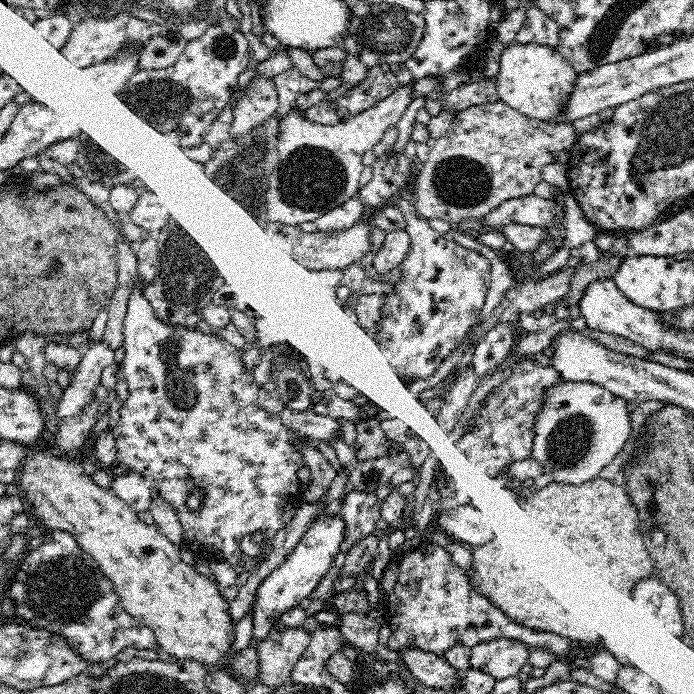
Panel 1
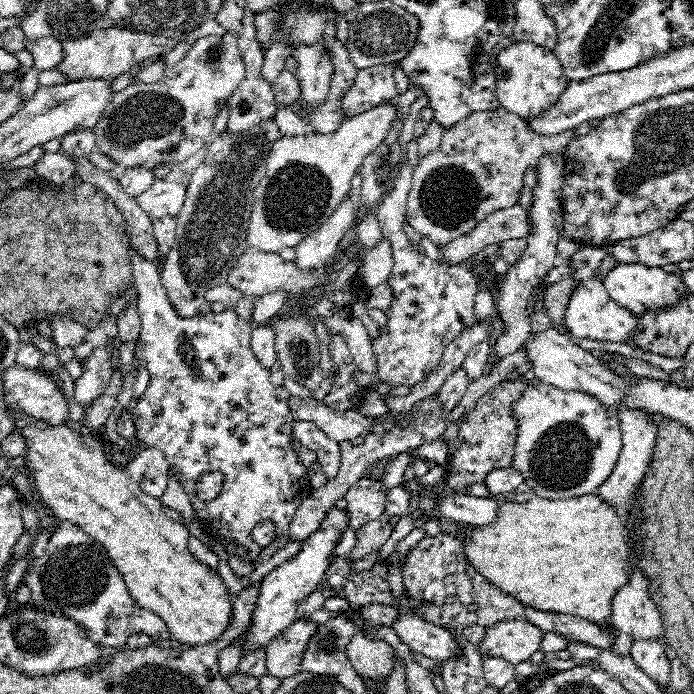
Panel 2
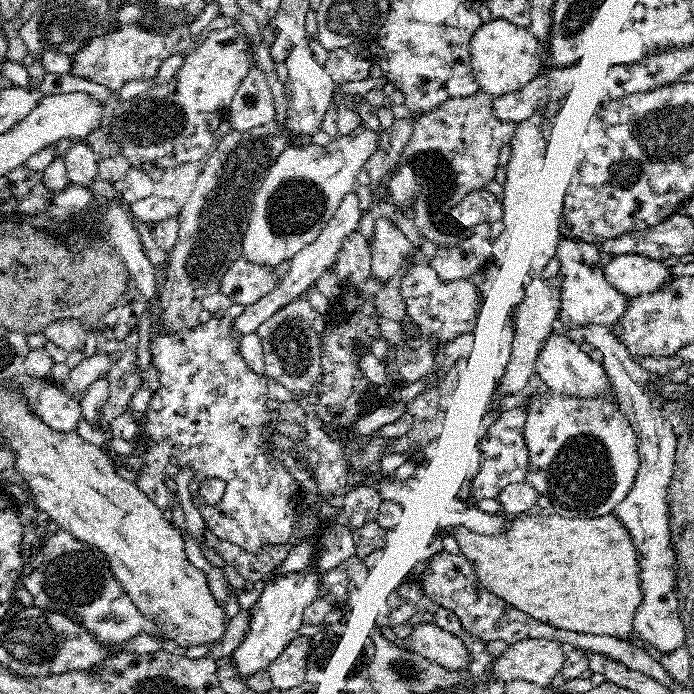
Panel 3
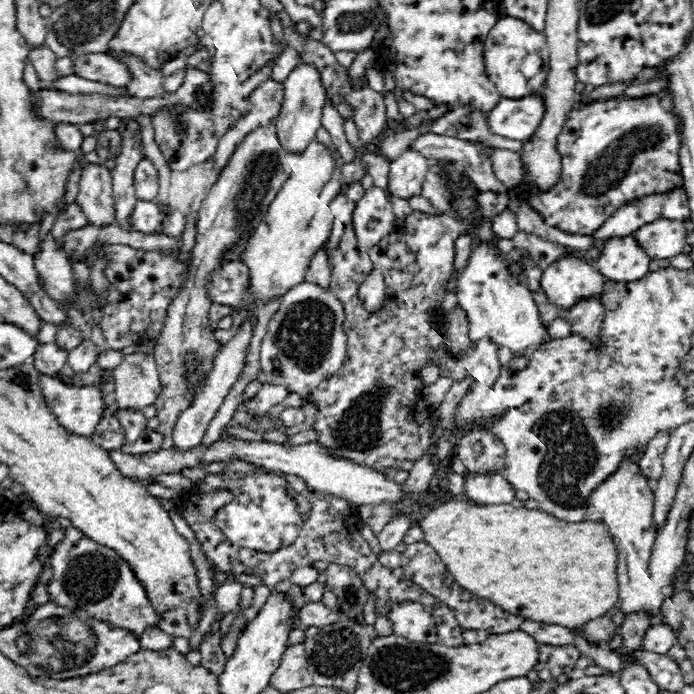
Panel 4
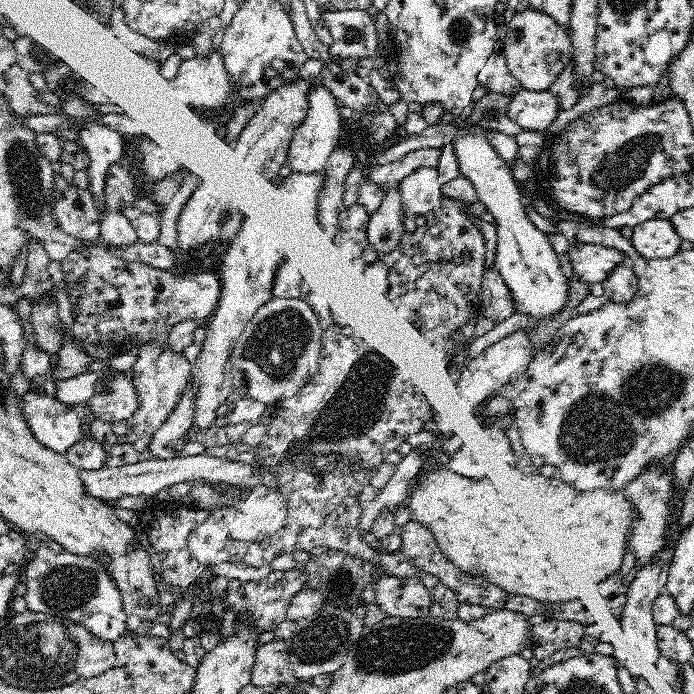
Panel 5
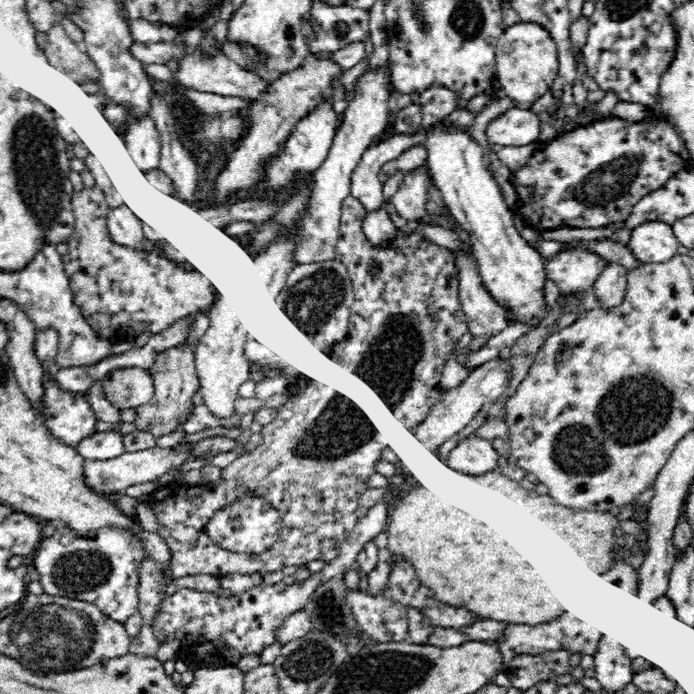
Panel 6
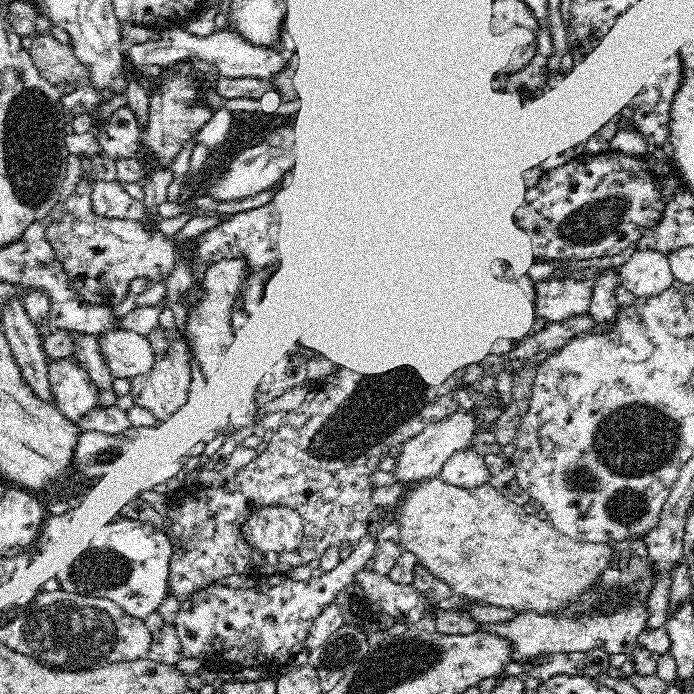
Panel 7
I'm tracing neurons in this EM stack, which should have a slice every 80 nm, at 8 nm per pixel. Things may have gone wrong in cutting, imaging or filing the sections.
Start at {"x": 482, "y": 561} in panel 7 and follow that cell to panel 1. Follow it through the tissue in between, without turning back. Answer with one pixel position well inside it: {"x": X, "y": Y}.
{"x": 584, "y": 540}

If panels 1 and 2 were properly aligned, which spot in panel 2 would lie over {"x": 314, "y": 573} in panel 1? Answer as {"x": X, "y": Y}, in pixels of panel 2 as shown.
{"x": 326, "y": 560}

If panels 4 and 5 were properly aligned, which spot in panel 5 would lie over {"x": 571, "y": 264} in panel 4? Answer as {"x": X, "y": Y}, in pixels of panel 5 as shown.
{"x": 604, "y": 246}

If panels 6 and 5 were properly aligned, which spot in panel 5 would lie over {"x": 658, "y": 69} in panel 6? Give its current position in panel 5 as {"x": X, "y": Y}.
{"x": 664, "y": 58}

